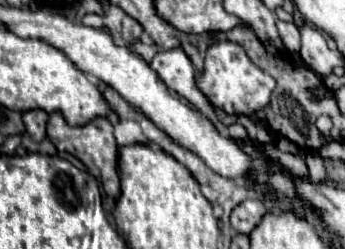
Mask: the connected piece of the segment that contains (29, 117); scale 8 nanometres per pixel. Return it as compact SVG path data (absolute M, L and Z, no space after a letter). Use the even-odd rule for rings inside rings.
M32 109L32 111L26 111L22 117L24 117L24 125L26 125L28 135L30 135L36 143L40 143L40 141L46 137L48 113L42 111L42 109Z

